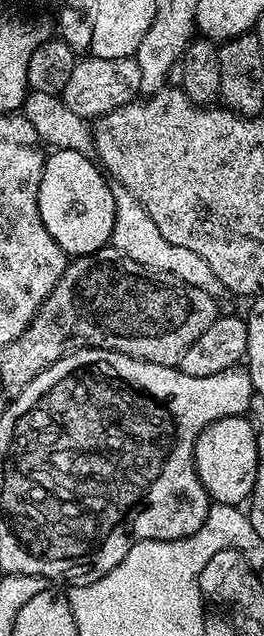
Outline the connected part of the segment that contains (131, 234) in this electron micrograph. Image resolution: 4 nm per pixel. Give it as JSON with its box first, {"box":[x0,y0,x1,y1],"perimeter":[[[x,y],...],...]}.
{"box":[110,184,224,299],"perimeter":[[[115,184],[113,191],[116,203],[116,219],[110,236],[113,248],[128,255],[128,259],[136,259],[136,263],[140,263],[145,269],[177,277],[178,280],[188,283],[192,287],[212,294],[216,299],[223,296],[224,290],[220,279],[216,279],[216,275],[212,275],[212,267],[208,267],[208,263],[204,263],[204,259],[200,259],[200,255],[196,255],[196,251],[188,251],[188,247],[176,247],[172,243],[168,243],[168,239],[164,239],[164,235],[160,235],[160,227],[156,227],[156,223],[152,223],[152,215],[148,215],[148,211],[144,211],[141,203],[124,186]]]}

